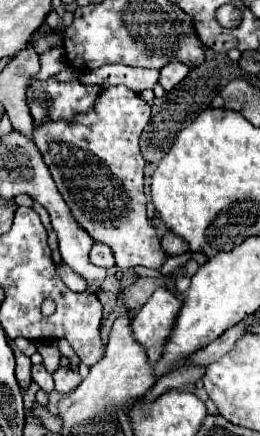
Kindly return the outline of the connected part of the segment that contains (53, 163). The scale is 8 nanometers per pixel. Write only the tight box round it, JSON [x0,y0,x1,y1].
[33,87,167,269]

